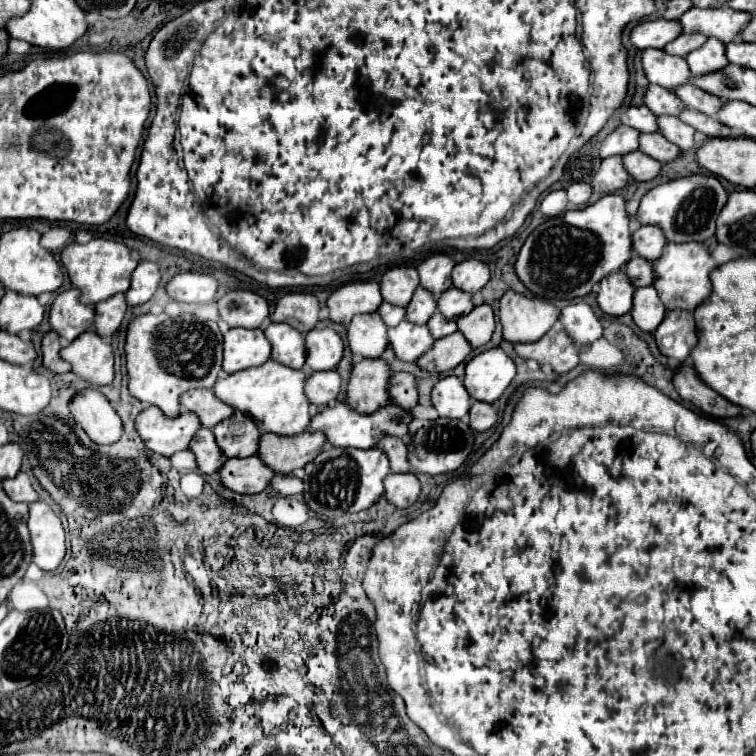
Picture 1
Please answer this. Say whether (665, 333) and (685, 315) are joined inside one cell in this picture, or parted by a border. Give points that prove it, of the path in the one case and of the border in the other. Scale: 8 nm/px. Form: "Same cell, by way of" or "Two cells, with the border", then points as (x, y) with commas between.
Same cell, by way of (676, 327)

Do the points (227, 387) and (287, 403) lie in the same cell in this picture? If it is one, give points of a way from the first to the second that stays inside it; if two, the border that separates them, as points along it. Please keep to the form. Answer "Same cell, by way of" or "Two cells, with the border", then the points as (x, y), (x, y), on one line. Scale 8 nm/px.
Same cell, by way of (280, 399)

